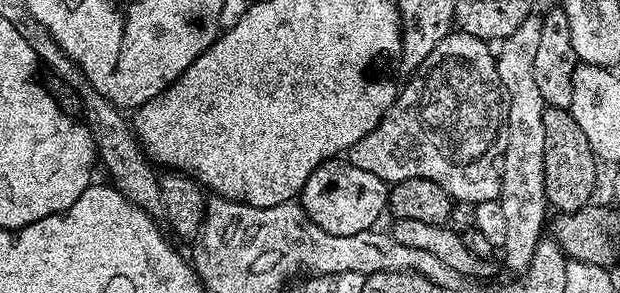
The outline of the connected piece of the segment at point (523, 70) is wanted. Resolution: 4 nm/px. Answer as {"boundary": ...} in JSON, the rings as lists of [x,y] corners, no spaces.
{"boundary":[[[537,17],[523,21],[523,25],[519,25],[519,29],[515,29],[515,33],[511,33],[505,39],[500,40],[495,51],[499,81],[503,81],[505,92],[509,95],[508,141],[507,149],[504,151],[500,193],[497,198],[506,220],[506,240],[501,251],[502,254],[505,254],[505,263],[508,269],[515,271],[517,275],[524,274],[524,271],[530,267],[531,258],[534,257],[538,241],[544,234],[543,225],[547,211],[549,212],[545,189],[545,130],[543,129],[543,113],[547,104],[543,101],[543,93],[539,93],[535,81],[535,53],[539,50],[541,25],[542,20]]]}

